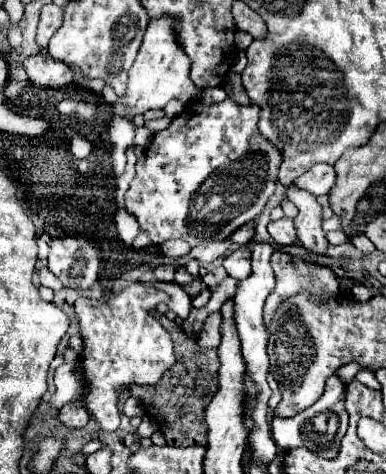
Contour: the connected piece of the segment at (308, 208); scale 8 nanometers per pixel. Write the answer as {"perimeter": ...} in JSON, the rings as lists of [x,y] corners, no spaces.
{"perimeter":[[[289,187],[286,195],[299,209],[299,215],[293,219],[297,229],[297,243],[313,255],[325,255],[329,243],[321,229],[321,205],[313,195],[295,187]]]}

